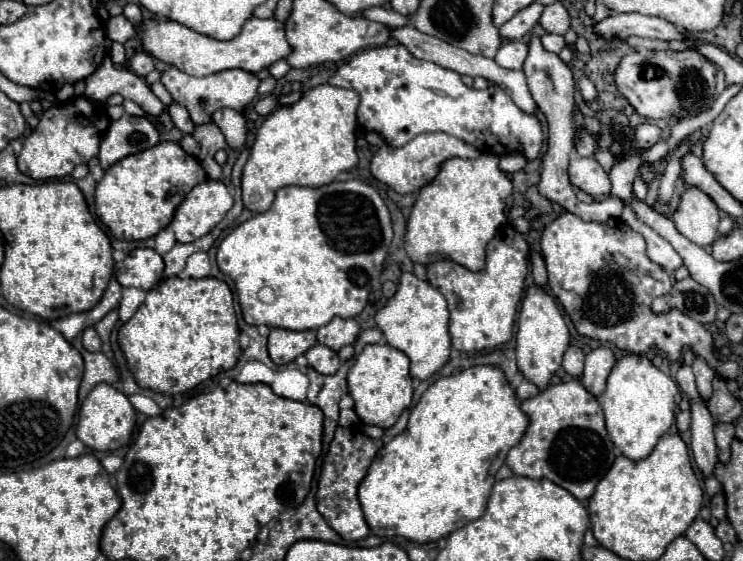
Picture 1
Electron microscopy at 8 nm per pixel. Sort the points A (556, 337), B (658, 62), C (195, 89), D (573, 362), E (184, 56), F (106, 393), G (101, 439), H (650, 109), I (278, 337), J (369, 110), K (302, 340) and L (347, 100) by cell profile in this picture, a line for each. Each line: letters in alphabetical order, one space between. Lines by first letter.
A
B H
C
D
E
F G
I K
J
L

